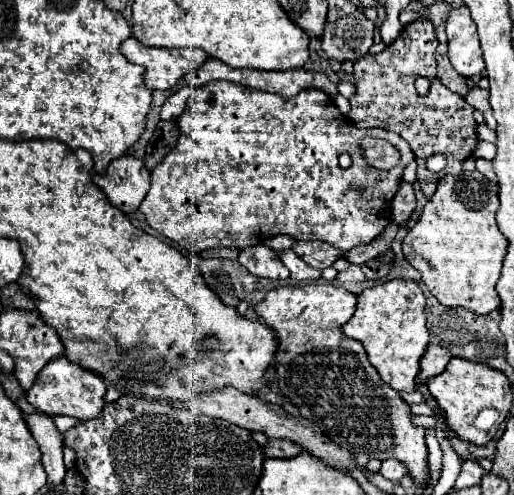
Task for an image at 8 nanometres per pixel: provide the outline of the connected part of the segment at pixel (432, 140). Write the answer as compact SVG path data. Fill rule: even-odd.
M419 18L413 24L407 24L399 38L389 44L381 54L365 54L355 62L353 84L355 94L351 96L351 122L357 128L385 128L403 136L415 158L417 158L417 180L423 194L431 196L439 174L433 174L427 168L427 158L433 154L443 154L447 158L447 166L443 174L461 174L463 162L471 156L477 146L477 122L473 118L475 108L465 102L463 96L451 92L437 78L437 62L435 50L439 40L435 36L435 28L429 20ZM425 76L431 80L431 88L427 98L421 98L415 90L415 78Z

